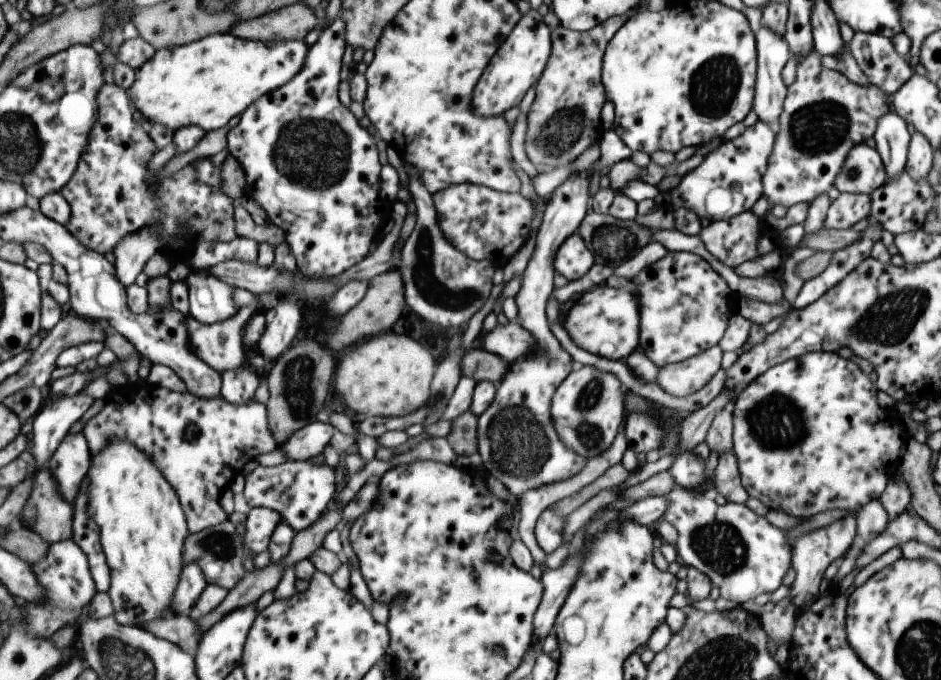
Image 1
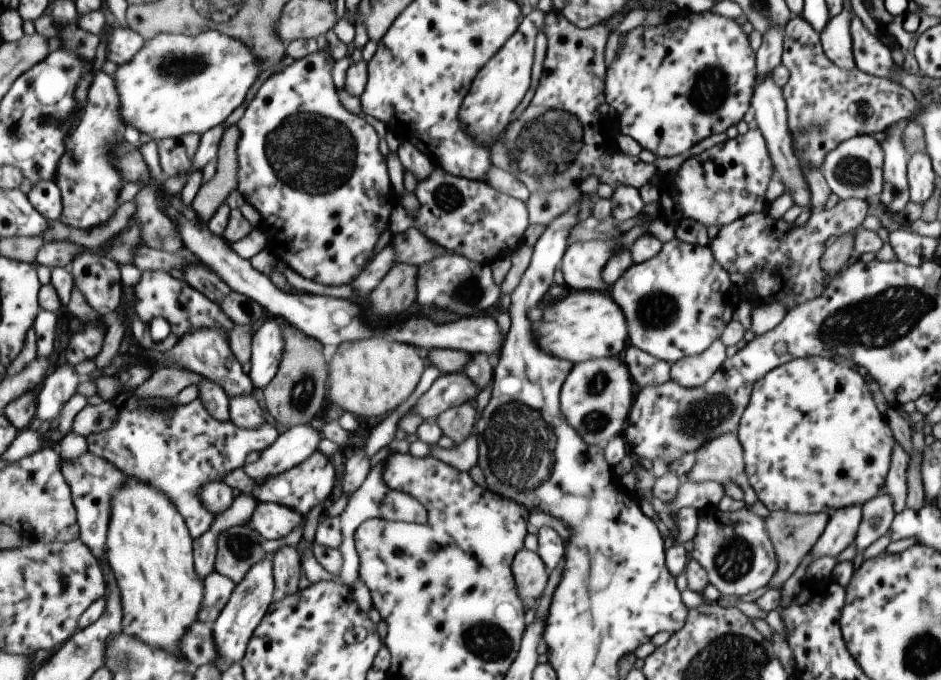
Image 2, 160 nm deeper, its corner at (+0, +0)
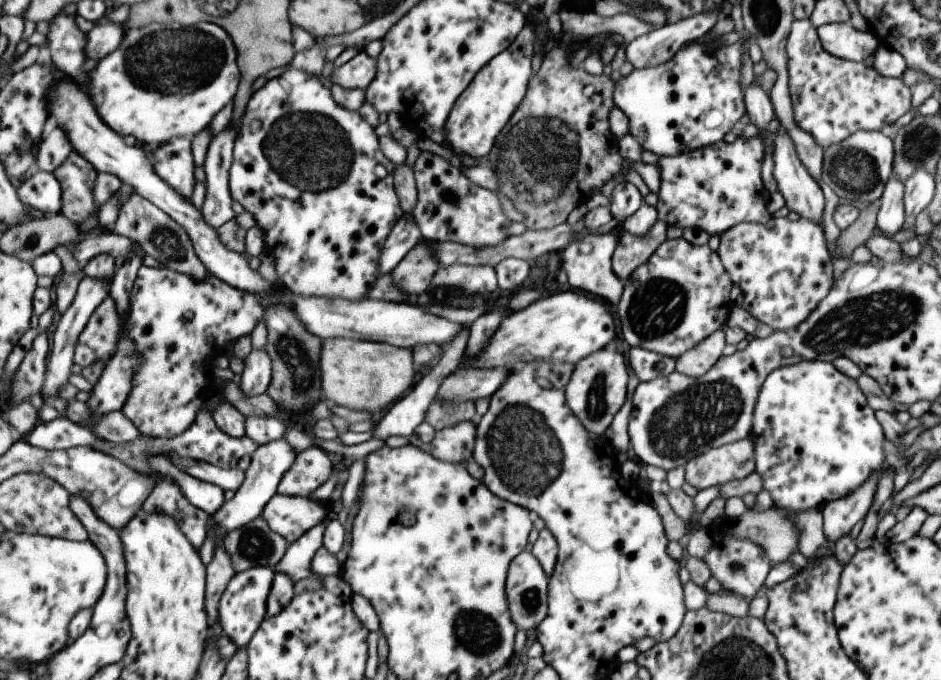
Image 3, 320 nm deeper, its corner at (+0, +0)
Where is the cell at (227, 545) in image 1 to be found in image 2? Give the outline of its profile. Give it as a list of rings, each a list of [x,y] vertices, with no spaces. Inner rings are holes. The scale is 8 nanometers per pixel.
[[[251,523],[243,526],[234,526],[232,529],[220,534],[215,571],[232,578],[238,585],[253,566],[267,558],[272,559],[273,554],[275,554],[275,552],[267,553],[267,550],[261,544],[261,537],[263,537],[262,534]]]

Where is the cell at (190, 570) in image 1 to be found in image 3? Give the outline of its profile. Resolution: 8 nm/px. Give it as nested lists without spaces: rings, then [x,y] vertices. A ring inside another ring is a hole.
[[[285,439],[270,442],[260,446],[255,453],[251,455],[251,463],[246,470],[246,479],[235,496],[227,503],[224,503],[214,514],[211,521],[214,522],[214,528],[209,529],[208,539],[200,548],[200,554],[206,566],[213,560],[215,552],[215,543],[221,538],[225,538],[232,530],[245,526],[248,522],[255,520],[258,516],[264,514],[267,503],[278,493],[279,485],[288,470],[291,470],[297,455],[295,450],[289,446]]]

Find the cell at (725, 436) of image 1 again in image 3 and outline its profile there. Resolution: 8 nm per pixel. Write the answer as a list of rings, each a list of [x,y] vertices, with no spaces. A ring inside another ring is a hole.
[[[747,437],[709,450],[689,460],[684,466],[684,479],[695,490],[745,478],[754,470],[754,444]]]

